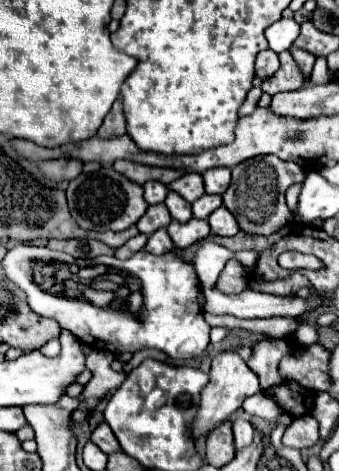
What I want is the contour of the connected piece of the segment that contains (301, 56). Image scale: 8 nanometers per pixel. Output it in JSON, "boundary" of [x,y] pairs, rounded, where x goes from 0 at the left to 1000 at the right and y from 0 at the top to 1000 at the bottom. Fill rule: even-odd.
{"boundary":[[[858,98],[853,110],[858,110],[858,119],[870,123],[870,132],[882,136],[882,144],[888,144],[900,157],[917,157],[923,136],[929,136],[929,119],[923,119],[917,110],[906,110],[906,106],[876,102],[876,98]]]}

